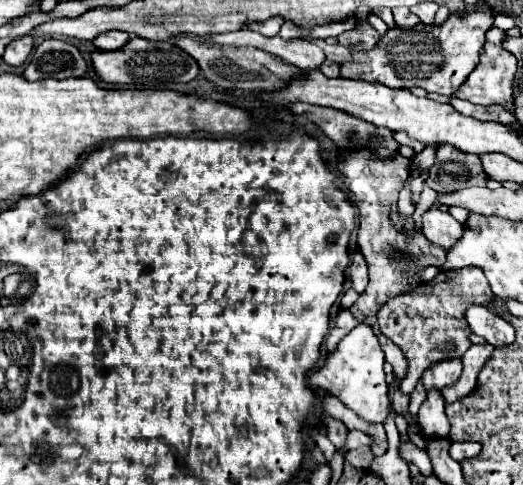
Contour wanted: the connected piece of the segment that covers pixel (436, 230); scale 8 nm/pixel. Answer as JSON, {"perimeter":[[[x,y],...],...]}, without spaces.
{"perimeter":[[[430,208],[422,216],[422,234],[434,246],[440,246],[448,252],[462,238],[464,226],[458,220],[454,220],[448,212],[442,212],[438,208]]]}

